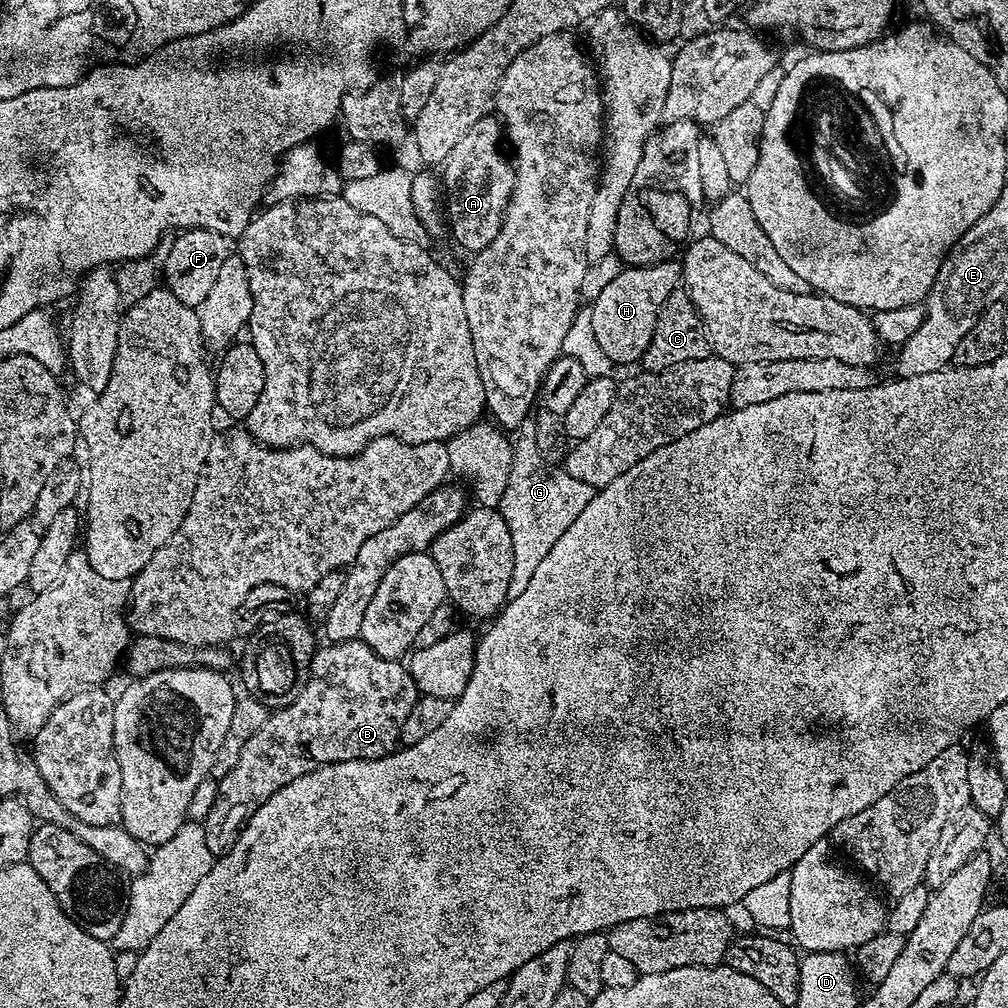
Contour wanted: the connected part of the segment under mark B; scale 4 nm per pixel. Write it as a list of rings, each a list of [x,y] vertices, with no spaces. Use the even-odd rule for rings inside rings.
[[[357,638],[328,642],[317,647],[310,662],[308,681],[302,694],[290,702],[290,706],[277,708],[269,715],[266,726],[246,742],[238,763],[226,778],[219,780],[217,797],[211,807],[209,816],[202,823],[206,830],[206,846],[210,846],[213,858],[228,853],[238,842],[240,831],[244,829],[248,819],[268,801],[282,786],[294,782],[294,778],[302,778],[302,774],[310,774],[324,764],[337,764],[351,760],[373,760],[389,756],[400,744],[402,722],[414,710],[418,693],[414,678],[400,660],[387,660],[373,650],[371,646]]]

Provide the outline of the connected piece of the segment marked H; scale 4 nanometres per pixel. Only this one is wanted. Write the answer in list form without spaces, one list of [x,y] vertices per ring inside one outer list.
[[[672,258],[661,260],[658,264],[628,266],[618,278],[603,287],[596,300],[591,301],[594,338],[598,338],[602,354],[606,354],[613,365],[643,361],[646,346],[650,346],[650,334],[654,334],[654,322],[658,322],[658,310],[662,310],[662,302],[677,291],[681,280],[681,265]]]

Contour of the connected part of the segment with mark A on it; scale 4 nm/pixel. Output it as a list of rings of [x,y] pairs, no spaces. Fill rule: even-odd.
[[[485,114],[450,150],[445,158],[442,171],[442,200],[446,205],[446,224],[452,228],[452,236],[468,251],[480,252],[500,233],[500,221],[508,198],[516,181],[516,170],[507,155],[500,153],[502,148],[502,124],[495,115]]]

